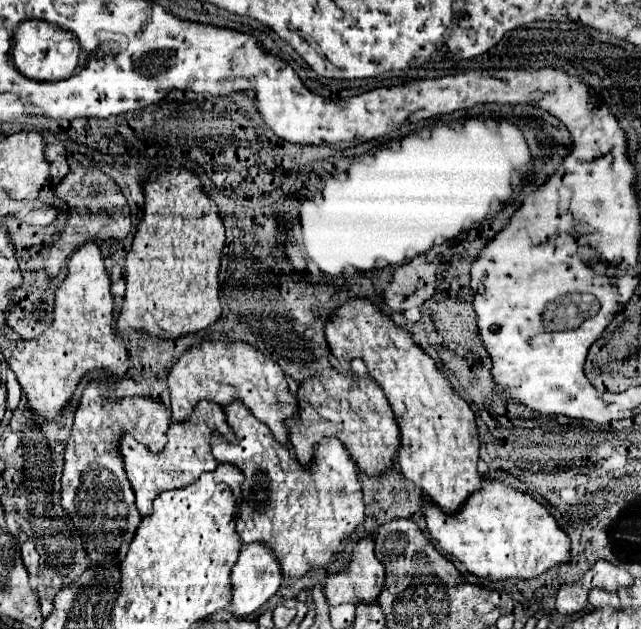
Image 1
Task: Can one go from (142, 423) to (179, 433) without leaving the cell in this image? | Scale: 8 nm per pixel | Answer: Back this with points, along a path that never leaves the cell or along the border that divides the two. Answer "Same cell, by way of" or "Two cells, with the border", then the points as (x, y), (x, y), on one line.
Two cells, with the border (163, 449), (167, 443), (166, 433), (169, 429), (169, 426), (172, 424), (172, 421)

